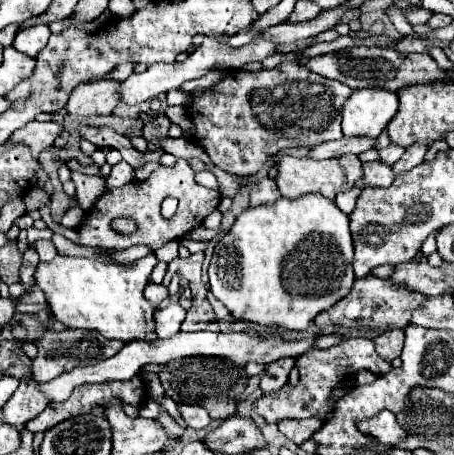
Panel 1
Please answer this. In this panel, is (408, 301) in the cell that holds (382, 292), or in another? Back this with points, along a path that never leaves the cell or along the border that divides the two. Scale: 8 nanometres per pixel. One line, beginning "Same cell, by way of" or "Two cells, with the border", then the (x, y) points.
Same cell, by way of (395, 294)

